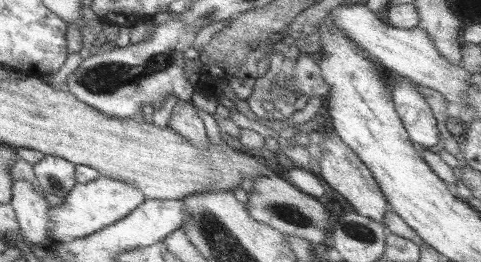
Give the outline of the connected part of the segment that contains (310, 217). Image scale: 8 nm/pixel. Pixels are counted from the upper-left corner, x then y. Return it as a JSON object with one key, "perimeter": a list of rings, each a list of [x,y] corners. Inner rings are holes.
{"perimeter":[[[268,175],[254,181],[252,193],[248,195],[248,215],[264,223],[268,227],[274,227],[276,231],[284,235],[294,235],[298,239],[306,239],[312,245],[320,245],[326,237],[326,225],[328,225],[328,207],[324,207],[318,199],[302,193],[292,183],[286,183],[280,179],[280,175]]]}

